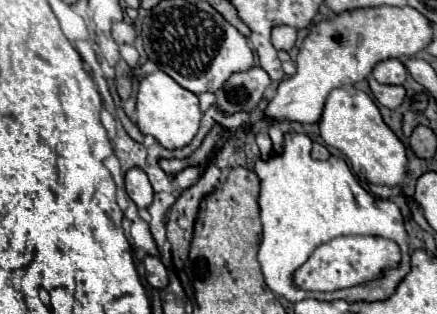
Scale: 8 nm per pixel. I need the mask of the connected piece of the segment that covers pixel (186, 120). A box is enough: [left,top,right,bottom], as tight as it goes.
[136,71,200,149]

